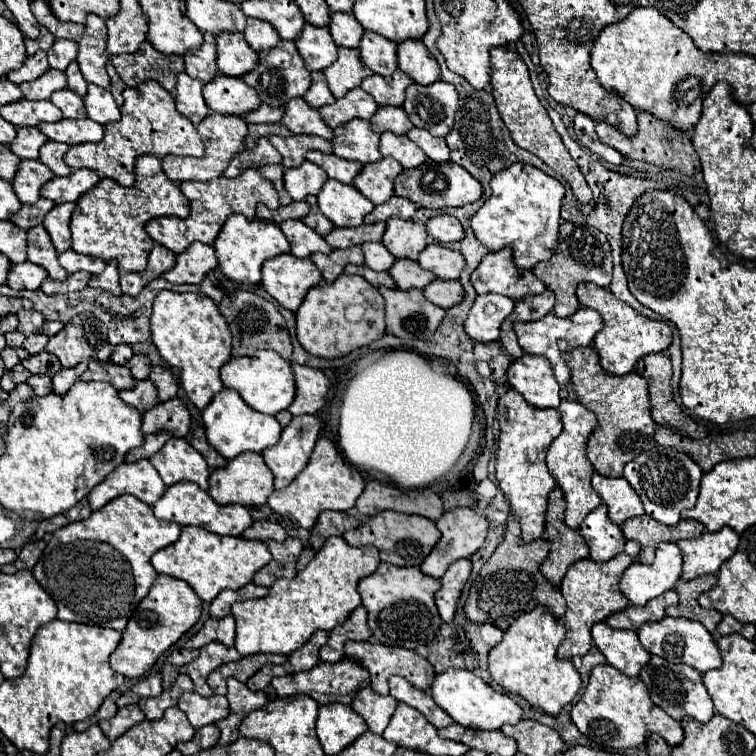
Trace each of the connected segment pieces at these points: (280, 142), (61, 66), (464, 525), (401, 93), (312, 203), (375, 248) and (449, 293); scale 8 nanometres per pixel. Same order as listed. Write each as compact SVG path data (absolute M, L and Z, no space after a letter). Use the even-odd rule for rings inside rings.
M291 135L291 137L269 137L271 145L283 155L283 167L299 167L305 161L307 151L331 153L331 141L317 135Z
M57 39L53 43L53 47L47 51L47 55L49 55L51 69L65 71L67 65L71 61L75 61L75 57L77 57L77 43L73 43L69 39Z
M457 507L453 511L447 511L435 525L437 525L437 529L443 535L441 535L439 543L433 547L433 551L427 555L427 559L421 563L421 571L425 575L429 575L429 577L437 577L439 579L453 561L471 557L475 551L481 549L481 545L483 545L483 541L487 537L489 523L487 523L487 519L483 515L475 513L473 509L469 509L469 507Z
M397 69L391 77L381 77L381 75L371 75L361 83L361 89L367 91L377 105L393 105L393 107L401 107L405 101L405 89L411 85L413 81L401 71Z
M309 195L305 201L307 201L309 207L311 207L309 215L303 219L305 225L309 225L313 231L317 231L317 233L321 233L321 237L325 237L325 235L333 229L333 223L331 223L329 219L325 219L325 215L319 211L319 207L317 207L317 197Z
M365 243L365 265L373 271L389 271L395 263L395 257L385 249L383 243Z
M435 279L433 283L429 283L423 289L423 293L431 303L435 303L443 309L459 305L463 301L463 295L465 295L459 281L441 281L441 279Z

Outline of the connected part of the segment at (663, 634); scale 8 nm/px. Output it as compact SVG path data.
M663 617L661 621L649 621L637 629L641 645L651 653L659 657L667 657L667 661L673 663L685 663L689 667L695 667L699 673L705 673L709 669L717 669L721 665L721 653L715 645L713 635L697 621L691 619L673 619L673 617Z

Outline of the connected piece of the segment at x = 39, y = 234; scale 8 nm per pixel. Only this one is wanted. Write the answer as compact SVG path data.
M37 225L33 229L27 231L29 233L29 249L27 249L27 255L29 255L29 261L31 263L37 263L41 265L51 279L55 281L65 281L69 277L69 273L59 265L57 261L57 251L49 239L49 233L43 225Z

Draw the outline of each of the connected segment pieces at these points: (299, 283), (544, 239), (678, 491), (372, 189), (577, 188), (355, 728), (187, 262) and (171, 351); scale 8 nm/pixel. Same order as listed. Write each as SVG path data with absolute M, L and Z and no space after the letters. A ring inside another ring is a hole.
M285 253L263 263L261 283L271 297L295 313L305 293L321 283L321 273L311 259L297 259Z
M513 163L491 179L491 199L473 215L471 227L475 237L489 249L513 249L513 259L519 269L533 269L541 261L549 261L559 241L559 209L565 195L563 185L525 163Z
M655 445L649 451L643 451L637 459L629 461L623 471L623 477L641 497L645 505L645 513L665 525L677 525L677 521L681 519L679 513L695 505L699 495L701 475L703 475L701 467L689 455L661 445Z
M383 157L377 163L367 163L361 175L355 177L353 185L373 203L381 205L393 195L393 181L403 167L393 157Z
M503 45L503 47L491 49L491 87L493 87L493 97L495 97L495 105L499 109L499 115L505 121L507 129L511 131L513 141L521 149L535 153L545 165L549 165L553 171L557 171L571 185L577 201L581 205L585 205L591 199L591 189L589 189L585 177L581 175L577 163L571 159L569 151L565 149L559 133L553 127L551 117L547 115L545 107L537 99L533 85L531 85L531 79L529 79L527 65L523 63L523 59L519 57L519 53L513 47Z
M329 703L319 707L317 719L317 737L325 755L337 755L353 739L367 731L367 723L343 703Z
M193 243L183 253L177 255L177 265L167 271L163 277L169 283L193 283L201 285L205 275L217 267L215 249L205 243Z
M161 291L153 303L151 315L151 339L159 349L161 357L171 365L171 369L179 375L181 385L197 409L205 409L217 391L223 389L219 369L231 359L231 333L225 317L219 313L217 305L203 293L173 293Z

